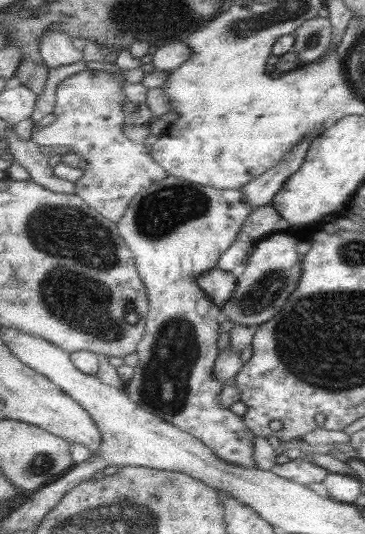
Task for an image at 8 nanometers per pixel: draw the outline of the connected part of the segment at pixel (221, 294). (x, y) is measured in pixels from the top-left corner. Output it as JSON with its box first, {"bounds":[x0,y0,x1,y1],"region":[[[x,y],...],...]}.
{"bounds":[195,268,235,309],"region":[[[214,268],[203,271],[195,280],[195,285],[220,309],[231,298],[235,281],[229,272]]]}

